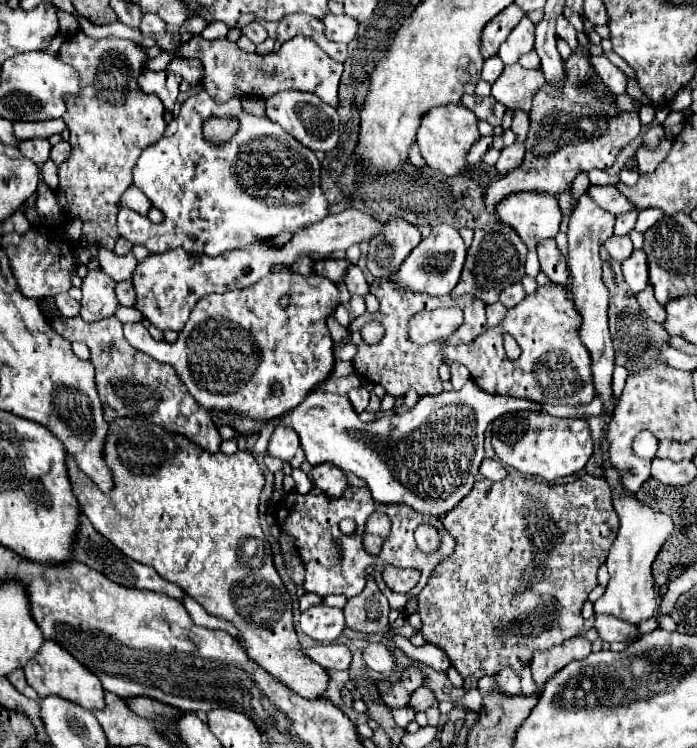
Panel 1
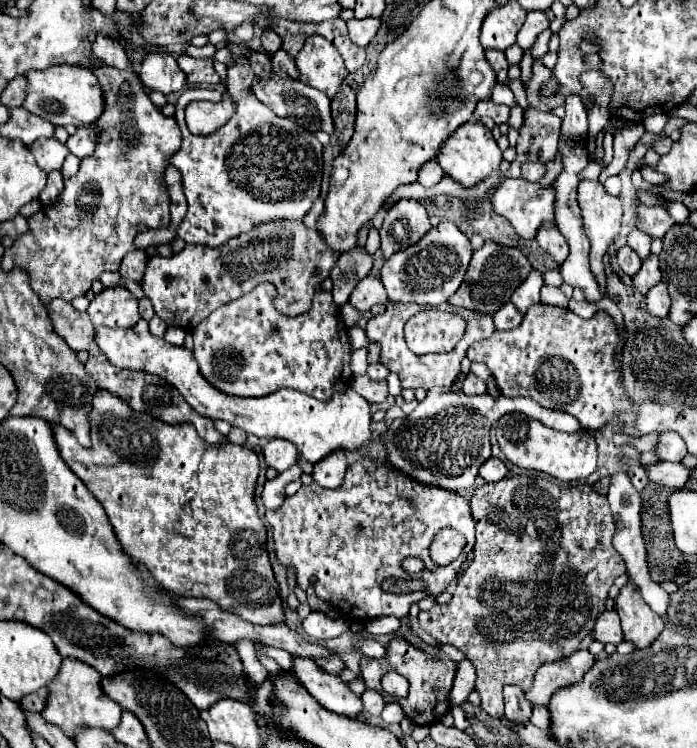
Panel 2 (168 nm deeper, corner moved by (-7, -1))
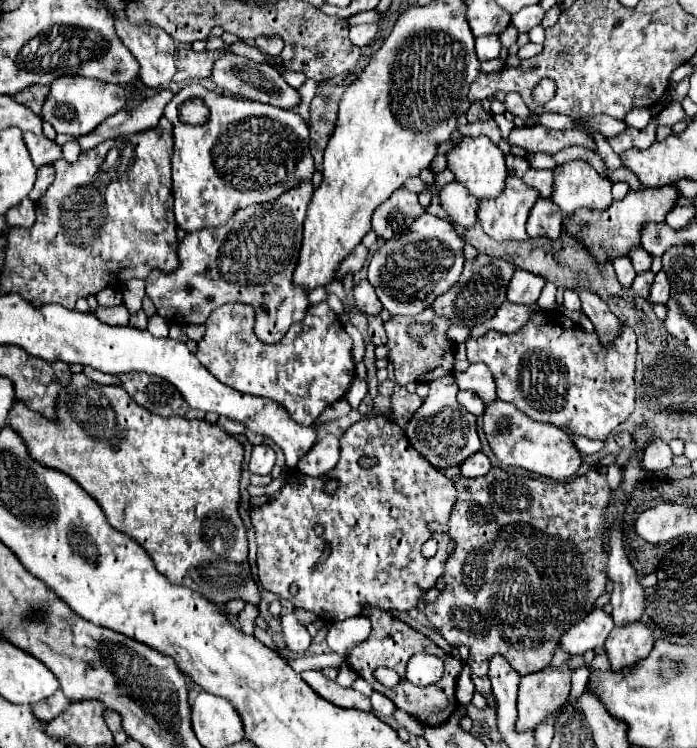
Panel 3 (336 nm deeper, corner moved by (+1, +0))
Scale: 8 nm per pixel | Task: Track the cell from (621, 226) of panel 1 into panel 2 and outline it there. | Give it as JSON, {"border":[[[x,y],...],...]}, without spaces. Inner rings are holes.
{"border":[[[634,230],[634,232],[628,236],[628,244],[636,250],[636,254],[638,254],[642,260],[646,260],[646,258],[650,256],[650,242],[652,242],[652,238],[650,238],[648,234],[640,232],[640,230]]]}

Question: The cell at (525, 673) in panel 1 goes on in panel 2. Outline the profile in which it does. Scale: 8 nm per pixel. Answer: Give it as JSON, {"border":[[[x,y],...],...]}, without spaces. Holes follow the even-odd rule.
{"border":[[[534,706],[532,710],[532,720],[530,720],[534,726],[538,728],[544,728],[544,730],[550,730],[550,716],[548,716],[548,708],[546,706]]]}

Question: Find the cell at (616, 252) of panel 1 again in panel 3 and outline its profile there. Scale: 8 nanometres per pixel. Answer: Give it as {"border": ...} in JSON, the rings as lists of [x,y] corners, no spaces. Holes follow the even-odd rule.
{"border":[[[618,257],[618,259],[614,259],[612,265],[614,265],[614,271],[616,271],[618,281],[620,281],[624,287],[630,287],[630,285],[632,285],[632,279],[636,277],[636,271],[634,271],[630,259],[628,259],[628,257]]]}

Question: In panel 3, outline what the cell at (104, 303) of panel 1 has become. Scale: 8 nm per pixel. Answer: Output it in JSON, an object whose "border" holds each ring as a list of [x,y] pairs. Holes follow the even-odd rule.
{"border":[[[98,305],[94,315],[102,321],[102,323],[112,323],[112,325],[120,325],[120,323],[128,323],[128,309],[124,305],[116,305],[116,307],[102,307]]]}

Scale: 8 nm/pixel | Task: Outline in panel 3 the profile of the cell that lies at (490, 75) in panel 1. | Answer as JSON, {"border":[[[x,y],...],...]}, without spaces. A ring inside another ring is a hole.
{"border":[[[486,35],[486,37],[476,39],[476,53],[478,53],[478,59],[482,59],[482,61],[498,59],[500,49],[502,49],[500,39],[496,35]]]}

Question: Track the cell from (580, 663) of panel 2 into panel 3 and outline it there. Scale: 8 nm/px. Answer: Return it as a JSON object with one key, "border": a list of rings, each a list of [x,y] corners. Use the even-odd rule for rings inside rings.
{"border":[[[564,663],[560,667],[546,667],[542,671],[524,675],[518,689],[518,727],[520,731],[534,729],[542,719],[556,713],[568,699],[572,669]]]}

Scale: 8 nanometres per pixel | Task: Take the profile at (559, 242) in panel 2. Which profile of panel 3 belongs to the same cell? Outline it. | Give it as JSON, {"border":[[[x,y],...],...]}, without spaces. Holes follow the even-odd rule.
{"border":[[[538,199],[530,211],[526,231],[530,237],[548,237],[556,241],[562,235],[562,221],[562,211],[552,199]]]}

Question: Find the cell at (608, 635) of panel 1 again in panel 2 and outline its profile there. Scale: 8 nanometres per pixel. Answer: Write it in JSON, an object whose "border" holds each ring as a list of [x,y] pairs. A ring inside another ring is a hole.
{"border":[[[604,610],[598,616],[592,638],[602,644],[620,644],[624,640],[622,628],[620,628],[620,618],[618,618],[616,610]]]}

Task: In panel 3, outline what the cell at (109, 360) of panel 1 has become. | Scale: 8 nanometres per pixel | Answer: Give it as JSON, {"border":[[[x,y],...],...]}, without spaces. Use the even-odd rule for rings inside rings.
{"border":[[[84,367],[84,375],[94,383],[110,383],[124,387],[130,397],[150,413],[160,417],[186,417],[186,419],[204,419],[206,413],[190,409],[184,399],[178,395],[176,387],[160,377],[152,377],[146,373],[122,373],[122,375],[104,375],[92,367]],[[106,379],[106,381],[104,381]]]}

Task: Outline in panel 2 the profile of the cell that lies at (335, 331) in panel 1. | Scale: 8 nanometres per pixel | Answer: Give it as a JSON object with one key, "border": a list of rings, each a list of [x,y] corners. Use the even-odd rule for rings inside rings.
{"border":[[[354,248],[350,252],[340,254],[340,258],[336,260],[332,274],[330,274],[330,278],[334,282],[332,296],[338,306],[342,306],[344,300],[350,298],[358,280],[362,280],[364,276],[370,274],[372,264],[374,264],[374,258],[372,258],[372,254],[366,252],[366,248]]]}

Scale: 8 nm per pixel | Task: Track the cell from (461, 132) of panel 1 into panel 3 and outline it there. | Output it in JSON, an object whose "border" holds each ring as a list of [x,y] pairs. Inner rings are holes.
{"border":[[[462,135],[460,141],[446,153],[448,169],[454,173],[456,181],[462,183],[470,195],[484,199],[484,197],[496,197],[500,195],[504,187],[504,179],[508,177],[508,169],[504,165],[504,153],[484,135],[478,137],[466,137]]]}

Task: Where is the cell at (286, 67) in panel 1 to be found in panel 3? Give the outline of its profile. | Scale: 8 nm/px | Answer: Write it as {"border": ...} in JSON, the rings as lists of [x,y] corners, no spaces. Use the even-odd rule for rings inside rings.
{"border":[[[192,98],[180,107],[178,119],[186,125],[200,125],[208,119],[208,109],[202,100]]]}

